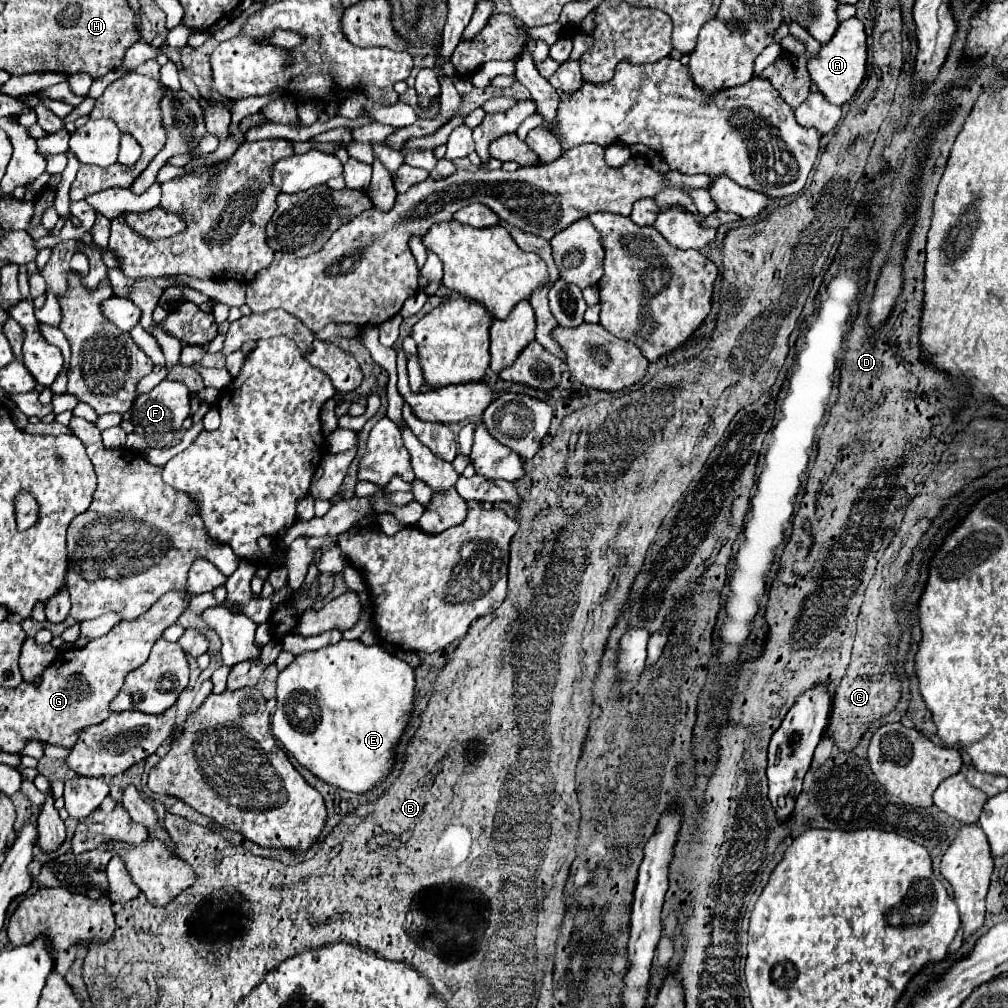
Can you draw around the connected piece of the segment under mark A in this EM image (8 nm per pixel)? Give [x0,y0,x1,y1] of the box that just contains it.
[808,17,866,105]

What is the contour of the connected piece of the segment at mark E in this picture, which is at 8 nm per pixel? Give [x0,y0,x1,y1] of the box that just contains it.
[272,639,414,793]

